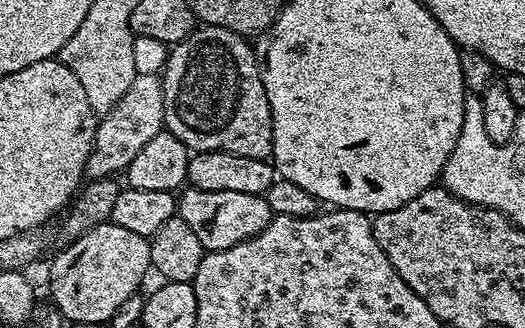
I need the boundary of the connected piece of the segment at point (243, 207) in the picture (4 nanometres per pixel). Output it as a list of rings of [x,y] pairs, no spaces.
[[[188,186],[179,193],[178,215],[186,226],[190,226],[190,230],[194,230],[205,252],[217,252],[238,246],[238,242],[246,238],[254,238],[254,234],[266,230],[274,214],[264,195],[238,194],[231,190],[198,190]]]

